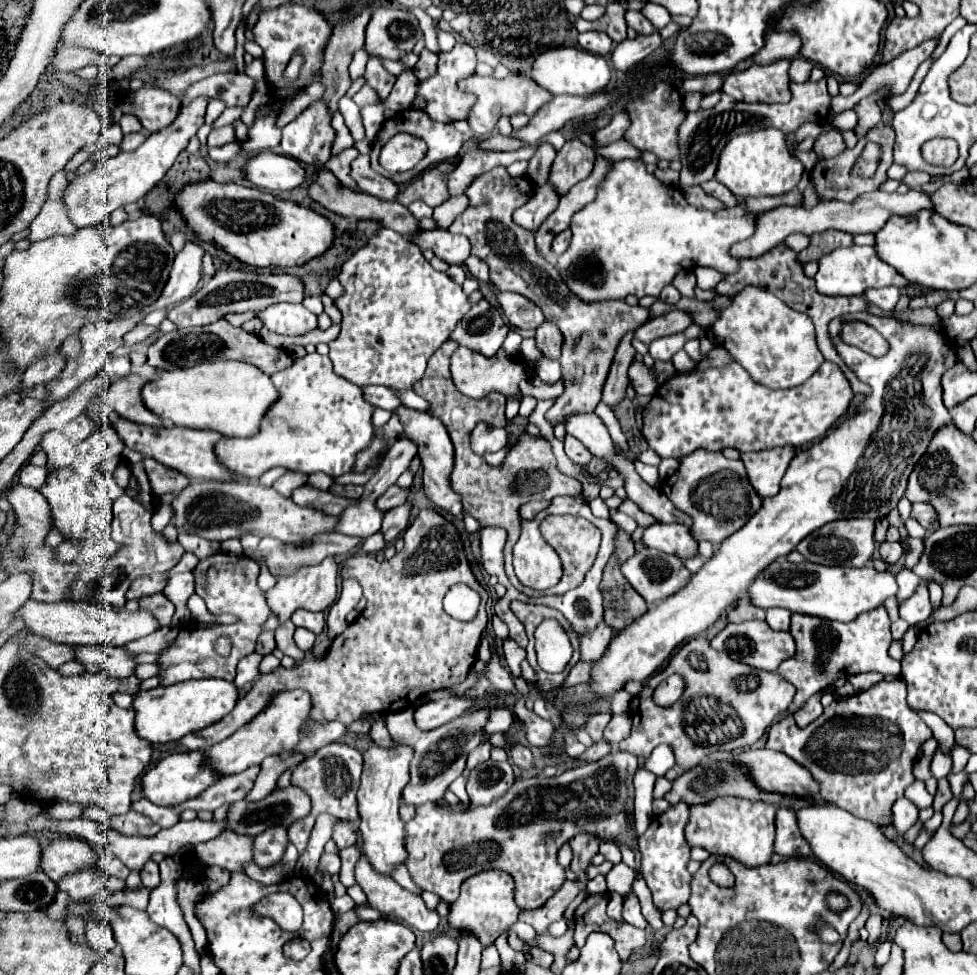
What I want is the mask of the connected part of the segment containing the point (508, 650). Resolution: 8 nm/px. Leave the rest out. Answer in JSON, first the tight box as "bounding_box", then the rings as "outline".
{"bounding_box":[503,637,526,679],"outline":[[[509,637],[503,642],[503,652],[512,678],[514,679],[520,676],[520,664],[526,659],[526,650],[521,648],[512,638]]]}

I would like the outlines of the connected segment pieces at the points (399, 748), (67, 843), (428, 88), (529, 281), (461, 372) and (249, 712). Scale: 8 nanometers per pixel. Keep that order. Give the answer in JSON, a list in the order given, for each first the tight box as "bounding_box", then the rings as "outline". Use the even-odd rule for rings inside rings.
[{"bounding_box":[358,744,414,874],"outline":[[[396,744],[394,748],[370,746],[364,752],[362,784],[358,788],[358,812],[360,812],[360,832],[364,836],[364,852],[378,872],[390,874],[392,866],[404,862],[404,822],[400,820],[400,794],[410,780],[410,760],[414,750],[406,744]]]},{"bounding_box":[40,838,98,882],"outline":[[[56,838],[50,840],[42,850],[40,868],[54,882],[60,882],[68,874],[96,866],[98,866],[96,852],[88,846],[88,842],[78,838]]]},{"bounding_box":[418,42,476,122],"outline":[[[458,42],[450,52],[440,52],[436,74],[430,76],[428,80],[420,82],[420,86],[418,86],[418,96],[426,100],[424,112],[432,120],[452,122],[452,120],[466,120],[468,118],[468,106],[472,106],[472,98],[468,98],[468,94],[460,94],[460,90],[456,90],[456,82],[460,78],[472,76],[474,68],[476,68],[476,50],[470,44]]]},{"bounding_box":[448,168,648,424],"outline":[[[492,168],[490,172],[476,176],[464,194],[468,196],[470,204],[448,230],[466,234],[472,244],[472,254],[490,266],[490,280],[500,290],[518,292],[532,300],[542,308],[546,320],[554,322],[562,334],[560,366],[564,392],[554,400],[554,406],[546,412],[546,418],[554,424],[564,420],[568,414],[594,410],[602,398],[602,386],[618,342],[626,332],[632,332],[636,326],[648,320],[648,308],[628,306],[624,300],[586,304],[564,288],[554,264],[536,254],[534,234],[526,232],[512,220],[512,212],[534,196],[534,184],[528,176],[512,178],[506,168]]]},{"bounding_box":[452,346,532,398],"outline":[[[458,346],[456,352],[452,354],[452,378],[456,388],[470,396],[470,398],[482,398],[492,390],[498,390],[504,396],[520,396],[520,388],[518,382],[522,378],[526,378],[532,370],[532,366],[528,366],[528,362],[522,356],[510,356],[504,350],[498,350],[496,356],[486,358],[482,354],[476,354],[464,346]]]},{"bounding_box":[178,508,489,752],"outline":[[[432,508],[420,510],[418,516],[414,518],[414,522],[404,532],[404,548],[394,558],[390,558],[386,562],[378,562],[374,554],[354,554],[344,562],[340,574],[342,574],[342,578],[356,578],[358,580],[368,604],[366,604],[366,610],[338,638],[334,638],[328,654],[322,660],[308,656],[298,666],[292,666],[292,668],[278,666],[274,672],[260,676],[256,680],[256,684],[252,686],[252,690],[244,698],[240,698],[236,708],[232,710],[232,714],[224,716],[220,722],[204,728],[200,732],[188,734],[186,738],[178,740],[180,744],[184,744],[188,750],[204,750],[206,752],[208,748],[212,748],[220,740],[234,734],[246,722],[250,722],[270,702],[272,694],[280,692],[280,690],[304,688],[306,692],[310,692],[312,702],[314,702],[310,718],[318,724],[326,724],[332,720],[352,724],[364,712],[380,712],[380,714],[398,712],[398,710],[406,708],[408,704],[414,704],[418,698],[426,696],[430,690],[450,688],[450,686],[466,680],[472,664],[476,662],[476,648],[478,648],[482,632],[489,621],[486,609],[488,593],[474,578],[470,564],[466,560],[464,548],[462,548],[462,540],[460,540],[456,526],[452,522],[442,518]],[[458,582],[464,582],[466,586],[470,586],[472,590],[476,590],[482,596],[480,612],[472,622],[454,620],[442,608],[444,594],[450,590],[450,586],[454,586]]]}]

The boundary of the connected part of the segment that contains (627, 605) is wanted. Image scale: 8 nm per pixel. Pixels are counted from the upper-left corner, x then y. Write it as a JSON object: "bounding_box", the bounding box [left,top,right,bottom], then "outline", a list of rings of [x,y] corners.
{"bounding_box":[602,530,648,632],"outline":[[[620,530],[620,550],[612,556],[608,566],[604,568],[602,590],[604,590],[604,620],[616,632],[640,618],[644,610],[648,610],[644,598],[630,586],[630,582],[620,572],[620,566],[632,558],[634,544],[624,538],[624,530]]]}

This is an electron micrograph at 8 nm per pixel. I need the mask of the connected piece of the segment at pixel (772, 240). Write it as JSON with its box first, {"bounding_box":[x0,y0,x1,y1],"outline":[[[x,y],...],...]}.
{"bounding_box":[732,188,934,258],"outline":[[[910,188],[906,194],[898,194],[898,192],[888,194],[888,192],[876,190],[876,192],[870,192],[870,194],[858,196],[854,202],[822,200],[812,210],[806,210],[804,206],[778,206],[774,210],[766,210],[766,212],[760,214],[760,222],[756,222],[756,234],[752,238],[732,246],[732,254],[736,254],[736,258],[756,258],[758,254],[766,254],[774,246],[784,242],[786,236],[796,234],[796,232],[804,232],[806,236],[810,236],[812,232],[824,232],[824,230],[830,230],[830,228],[842,230],[842,232],[848,232],[848,234],[880,232],[884,228],[884,224],[890,220],[892,214],[910,216],[910,214],[916,214],[920,210],[934,210],[932,194],[924,192],[922,188]]]}

